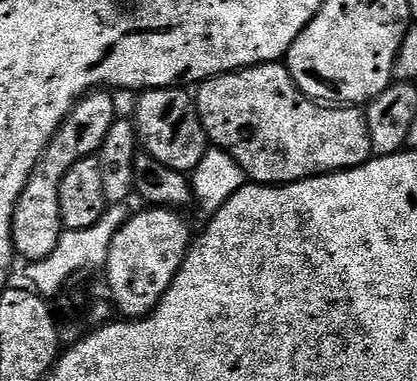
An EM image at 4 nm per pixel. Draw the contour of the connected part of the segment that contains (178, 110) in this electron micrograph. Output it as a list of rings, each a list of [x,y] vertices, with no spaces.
[[[166,88],[164,90],[146,90],[138,93],[137,107],[131,113],[131,121],[137,131],[140,149],[172,170],[188,175],[203,160],[207,149],[205,129],[201,117],[197,114],[194,95],[185,88]]]

